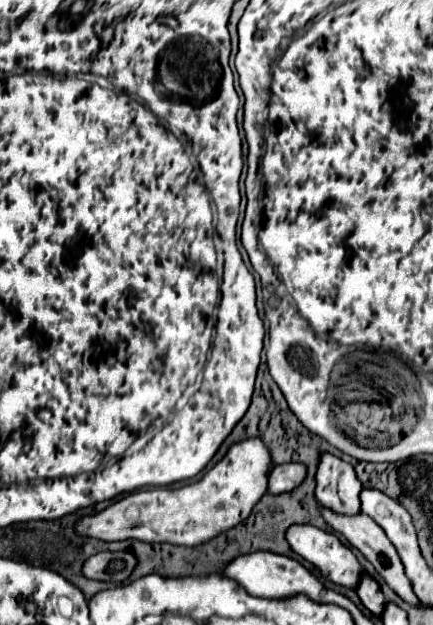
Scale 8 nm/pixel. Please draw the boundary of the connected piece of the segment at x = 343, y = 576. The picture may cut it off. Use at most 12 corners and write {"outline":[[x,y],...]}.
{"outline":[[291,527],[291,549],[331,583],[357,589],[363,567],[333,533]]}

